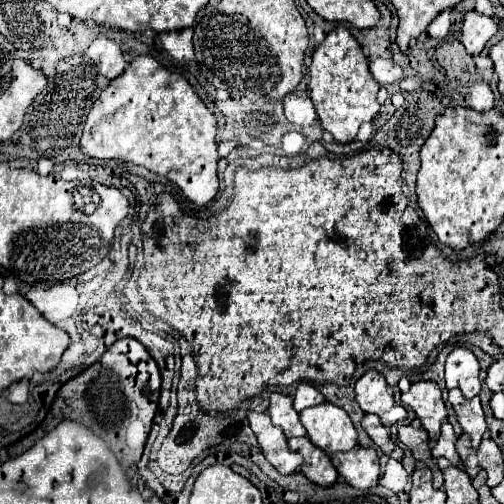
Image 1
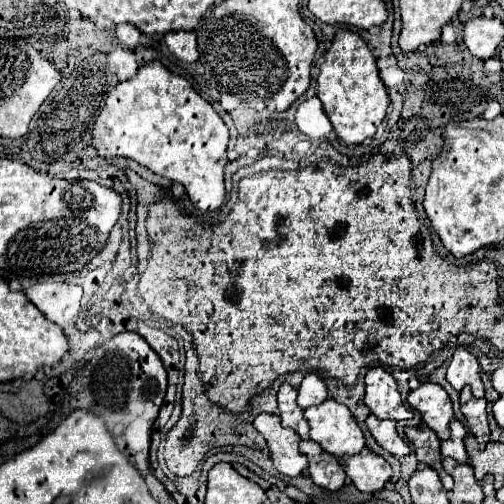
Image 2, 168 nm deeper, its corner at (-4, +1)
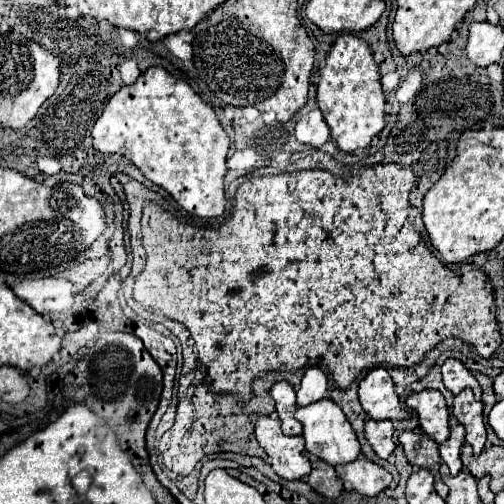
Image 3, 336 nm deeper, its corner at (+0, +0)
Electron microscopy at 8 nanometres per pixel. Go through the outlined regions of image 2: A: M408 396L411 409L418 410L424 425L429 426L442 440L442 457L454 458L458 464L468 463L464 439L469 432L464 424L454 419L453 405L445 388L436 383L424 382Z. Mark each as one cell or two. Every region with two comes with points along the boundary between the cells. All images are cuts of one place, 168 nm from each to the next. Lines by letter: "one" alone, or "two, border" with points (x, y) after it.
A: two, border (453, 419), (449, 422), (449, 436), (442, 441)

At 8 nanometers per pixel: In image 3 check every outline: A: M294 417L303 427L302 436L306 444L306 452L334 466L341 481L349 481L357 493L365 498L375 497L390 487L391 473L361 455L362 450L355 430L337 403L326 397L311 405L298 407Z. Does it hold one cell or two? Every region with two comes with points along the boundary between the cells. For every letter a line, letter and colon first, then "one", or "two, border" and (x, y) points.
A: two, border (361, 455), (354, 460), (334, 466)

